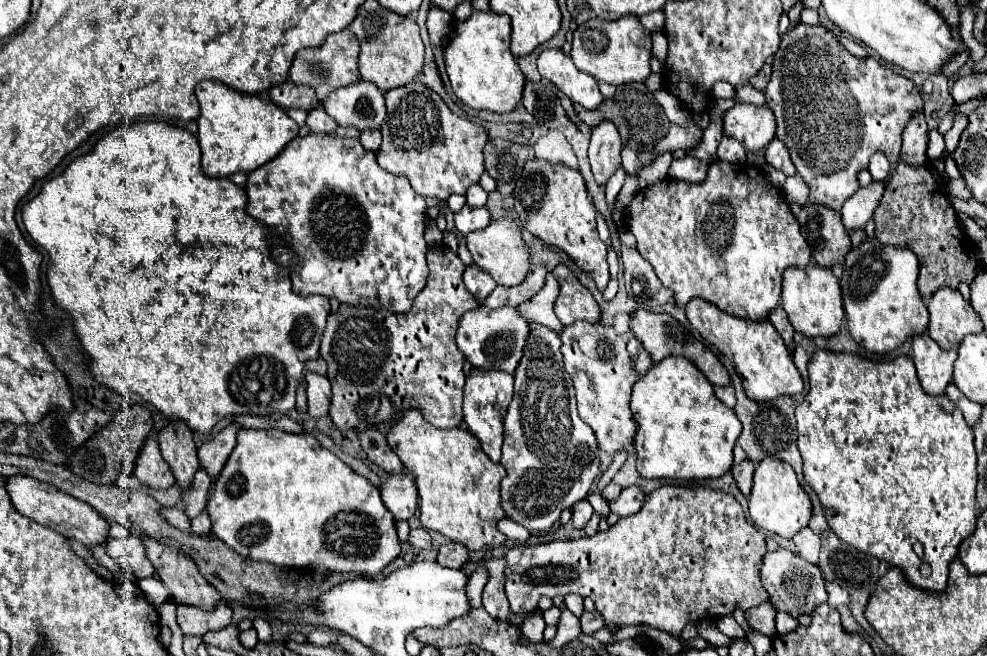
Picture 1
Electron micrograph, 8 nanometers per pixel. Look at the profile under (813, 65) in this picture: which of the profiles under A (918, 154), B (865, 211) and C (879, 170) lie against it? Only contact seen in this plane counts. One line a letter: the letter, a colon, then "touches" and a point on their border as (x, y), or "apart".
A: touches (902, 132)
B: touches (848, 198)
C: touches (879, 152)

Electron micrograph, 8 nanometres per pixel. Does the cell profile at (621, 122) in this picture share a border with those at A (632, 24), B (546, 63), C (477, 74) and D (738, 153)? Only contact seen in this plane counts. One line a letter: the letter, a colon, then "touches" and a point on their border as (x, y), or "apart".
A: touches (630, 83)
B: touches (589, 109)
C: apart
D: apart

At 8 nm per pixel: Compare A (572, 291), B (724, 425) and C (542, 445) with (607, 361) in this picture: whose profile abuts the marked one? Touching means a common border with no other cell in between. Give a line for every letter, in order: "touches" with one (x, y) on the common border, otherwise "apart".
A: touches (583, 320)
B: touches (632, 414)
C: touches (574, 394)

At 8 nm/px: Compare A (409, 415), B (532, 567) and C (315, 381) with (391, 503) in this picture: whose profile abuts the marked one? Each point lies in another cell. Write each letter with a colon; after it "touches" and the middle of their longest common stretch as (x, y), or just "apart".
A: touches (414, 483)
B: apart
C: apart

